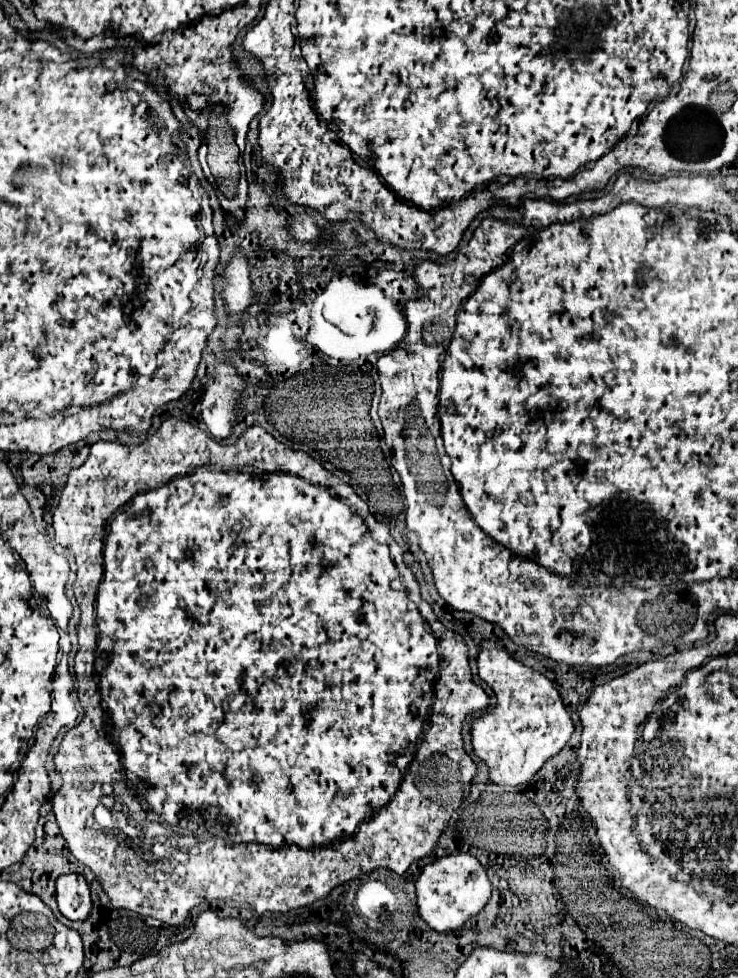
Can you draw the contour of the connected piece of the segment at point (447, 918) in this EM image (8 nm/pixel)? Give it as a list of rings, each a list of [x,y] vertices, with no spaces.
[[[454,852],[426,864],[416,880],[418,914],[436,932],[452,932],[464,926],[476,916],[491,897],[492,884],[486,876],[486,868],[468,853]]]

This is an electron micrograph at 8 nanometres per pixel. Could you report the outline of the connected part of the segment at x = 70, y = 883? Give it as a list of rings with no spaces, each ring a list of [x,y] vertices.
[[[64,874],[56,880],[56,900],[68,920],[84,920],[92,908],[90,890],[82,874]]]

